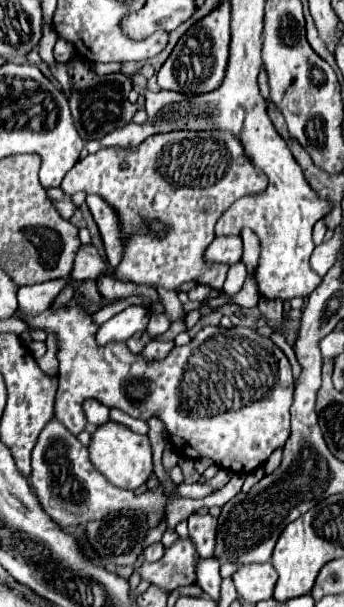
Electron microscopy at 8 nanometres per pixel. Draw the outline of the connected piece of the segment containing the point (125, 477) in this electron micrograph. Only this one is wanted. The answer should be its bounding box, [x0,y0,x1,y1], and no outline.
[90,421,154,489]

